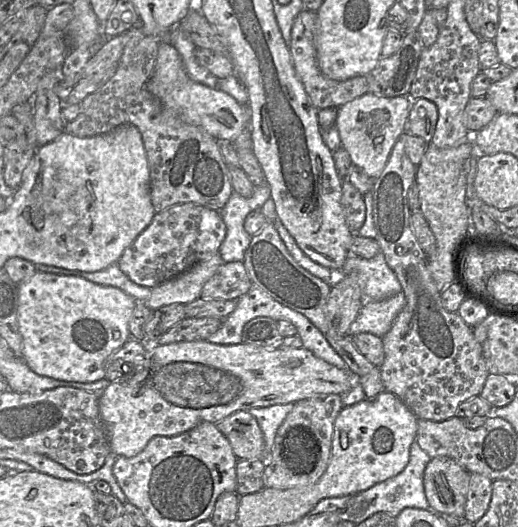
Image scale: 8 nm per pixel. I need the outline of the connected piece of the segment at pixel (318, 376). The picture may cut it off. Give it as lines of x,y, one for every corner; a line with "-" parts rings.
207,340
149,346
149,373
127,363
125,383
111,382
98,396
100,418
110,450
131,458
155,436
180,435
201,422
217,424
237,411
296,403
303,399
345,394
356,374
339,369
302,348
265,349
246,343
214,344

